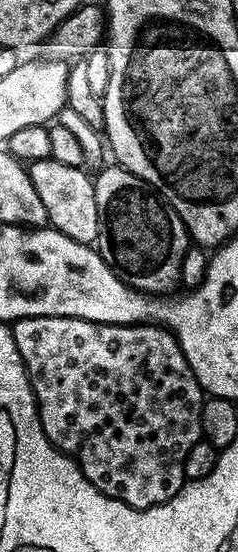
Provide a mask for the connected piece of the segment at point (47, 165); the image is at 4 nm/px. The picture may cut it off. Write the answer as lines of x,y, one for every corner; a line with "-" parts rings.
48,157
39,162
31,162
28,173
36,192
40,192
40,200
44,200
44,208
49,225
72,240
87,244
97,243
98,213
96,212
96,196
91,175
85,169
60,164
56,159

